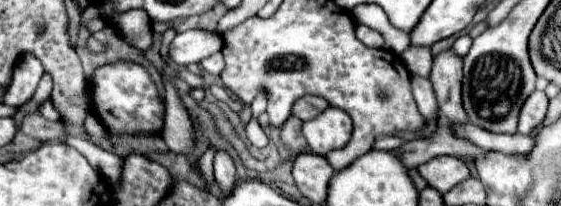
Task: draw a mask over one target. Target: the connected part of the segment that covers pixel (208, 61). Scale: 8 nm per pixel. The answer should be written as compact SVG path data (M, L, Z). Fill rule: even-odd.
M220 52L212 54L210 58L204 58L200 64L202 64L202 68L204 68L206 72L210 72L210 74L220 74L220 70L224 68L224 60L222 60L222 54L220 54Z

